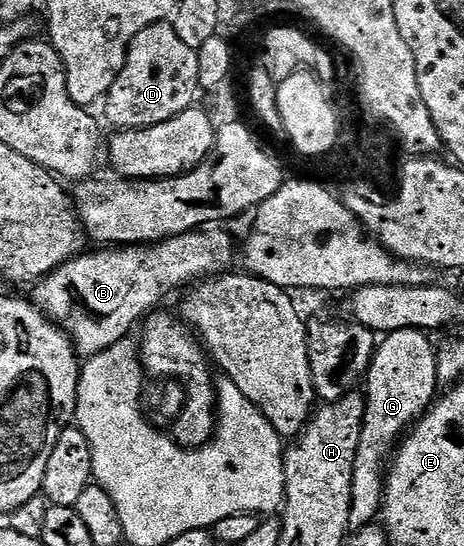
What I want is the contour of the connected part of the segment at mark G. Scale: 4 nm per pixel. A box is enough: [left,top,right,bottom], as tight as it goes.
[348,329,437,530]

